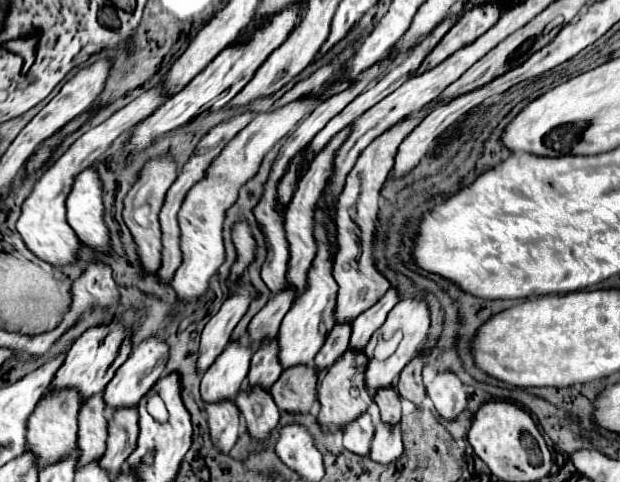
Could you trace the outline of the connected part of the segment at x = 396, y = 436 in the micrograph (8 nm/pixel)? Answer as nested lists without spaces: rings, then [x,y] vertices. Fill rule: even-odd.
[[[374,421],[376,433],[372,439],[370,457],[378,463],[390,463],[398,459],[404,451],[402,447],[402,427],[400,425],[386,425],[384,421]]]

